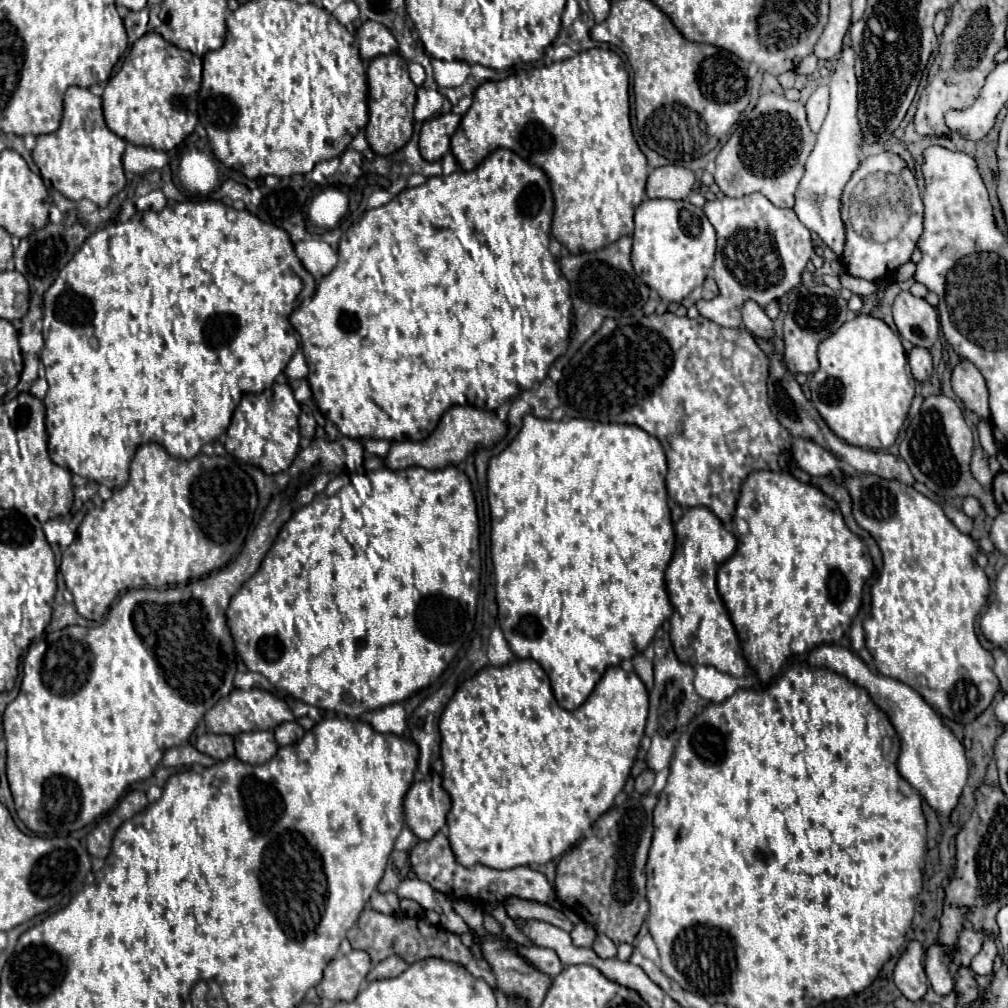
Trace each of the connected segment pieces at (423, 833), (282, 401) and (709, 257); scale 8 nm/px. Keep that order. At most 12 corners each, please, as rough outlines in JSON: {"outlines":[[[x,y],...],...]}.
{"outlines":[[[441,774],[411,784],[405,820],[419,840],[445,826],[451,798]],[[289,384],[245,394],[225,450],[265,474],[299,450],[299,402]],[[691,202],[635,210],[631,262],[667,302],[705,282],[715,228]]]}

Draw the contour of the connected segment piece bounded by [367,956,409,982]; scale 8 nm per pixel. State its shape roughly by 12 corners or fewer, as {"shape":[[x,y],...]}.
{"shape":[[389,956],[375,964],[367,982],[393,978],[409,964],[401,956]]}

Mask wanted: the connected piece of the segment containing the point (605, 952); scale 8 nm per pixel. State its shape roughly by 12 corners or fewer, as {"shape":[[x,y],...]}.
{"shape":[[599,934],[595,952],[599,958],[615,958],[613,940]]}

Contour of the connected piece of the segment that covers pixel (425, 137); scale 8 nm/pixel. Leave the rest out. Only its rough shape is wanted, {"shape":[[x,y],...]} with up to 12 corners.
{"shape":[[455,112],[425,120],[419,138],[429,162],[449,152],[461,116]]}

